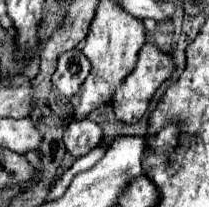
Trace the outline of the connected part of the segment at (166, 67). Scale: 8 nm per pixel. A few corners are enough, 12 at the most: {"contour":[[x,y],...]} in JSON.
{"contour":[[156,45],[138,51],[134,71],[114,93],[118,121],[144,117],[174,63]]}

